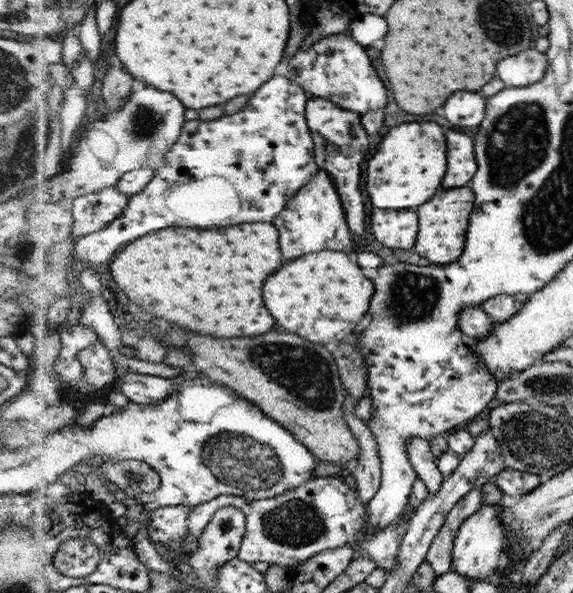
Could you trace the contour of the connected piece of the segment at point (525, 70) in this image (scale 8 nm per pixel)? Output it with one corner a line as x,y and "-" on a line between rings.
537,50
520,52
520,56
510,56
500,62
500,78
506,87
525,87
543,79
550,67
545,53

